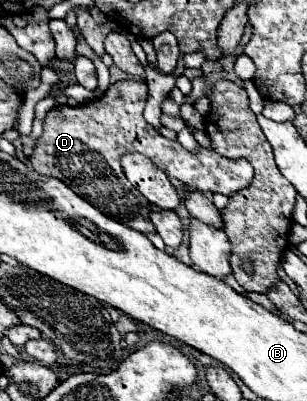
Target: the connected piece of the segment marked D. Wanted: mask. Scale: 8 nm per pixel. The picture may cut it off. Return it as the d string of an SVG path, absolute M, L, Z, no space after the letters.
M126 79L108 87L106 95L82 103L76 107L56 105L44 119L44 133L36 141L30 163L36 173L52 175L64 181L74 193L92 203L104 215L148 235L154 233L154 225L150 221L152 207L140 195L136 197L130 181L126 179L120 157L126 151L144 151L152 155L152 161L166 169L166 175L176 179L188 179L188 187L196 191L212 191L222 195L238 193L248 187L254 177L254 169L244 159L228 159L218 155L212 149L198 147L196 153L184 149L178 141L170 141L162 137L152 125L142 117L144 105L148 97L148 87L144 81Z

